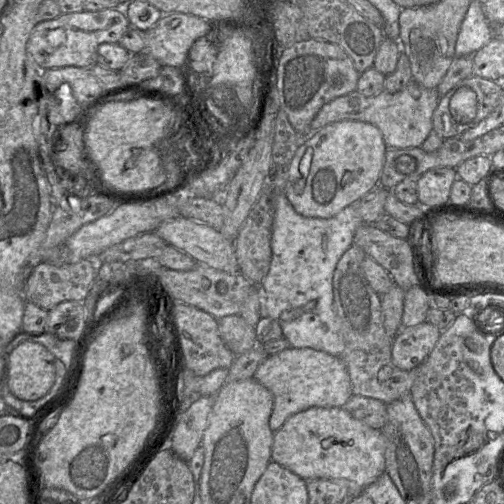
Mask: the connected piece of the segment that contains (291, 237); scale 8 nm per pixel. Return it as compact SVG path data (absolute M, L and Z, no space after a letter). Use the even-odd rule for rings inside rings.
M272 188L272 206L271 263L267 275L258 285L261 291L260 317L275 319L291 347L312 348L340 356L344 341L333 310L333 275L338 261L353 244L356 229L363 223L358 213L358 200L331 218L305 217L295 211L284 191Z

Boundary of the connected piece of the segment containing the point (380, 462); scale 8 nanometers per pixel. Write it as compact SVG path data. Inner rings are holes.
M312 407L289 417L274 433L272 461L305 481L347 479L365 488L385 471L385 439L379 429L352 417L341 407Z

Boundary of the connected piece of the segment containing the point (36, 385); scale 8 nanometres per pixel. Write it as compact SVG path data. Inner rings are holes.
M22 341L9 357L8 386L17 398L35 401L45 396L55 380L55 356L42 344Z

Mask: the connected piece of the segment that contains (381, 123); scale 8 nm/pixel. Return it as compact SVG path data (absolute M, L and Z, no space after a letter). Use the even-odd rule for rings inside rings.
M415 81L396 93L383 90L378 95L365 96L355 90L323 105L310 124L310 133L333 122L362 121L375 125L381 131L387 148L421 147L433 131L432 117L439 100L436 89L425 88Z

